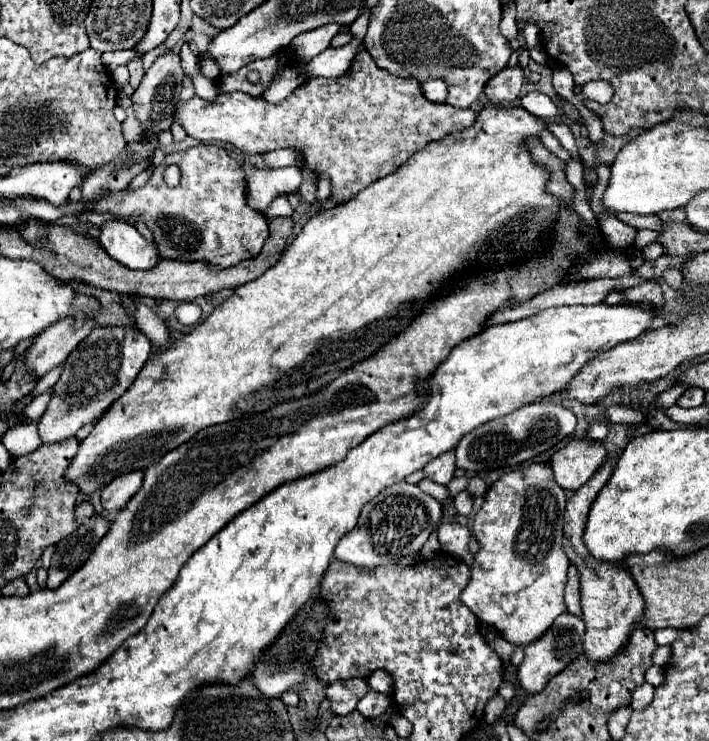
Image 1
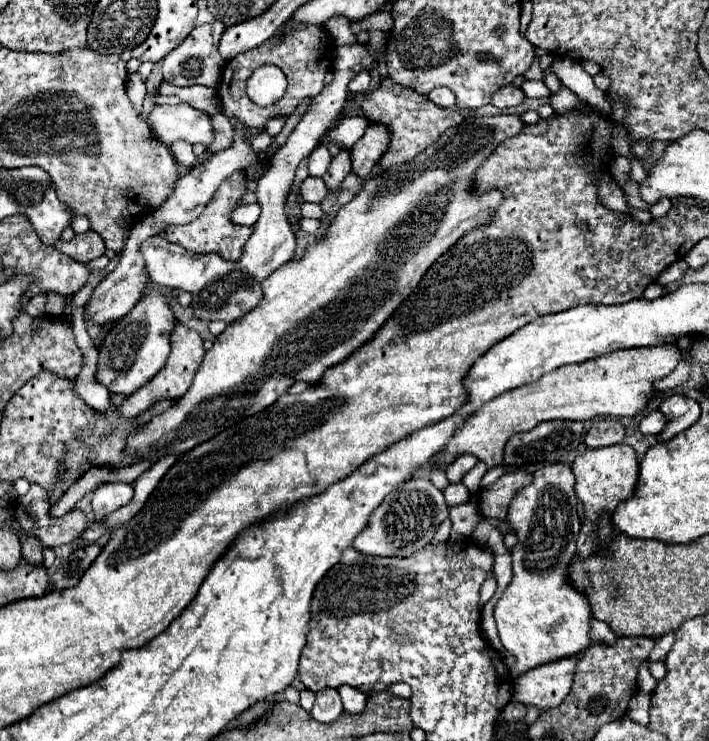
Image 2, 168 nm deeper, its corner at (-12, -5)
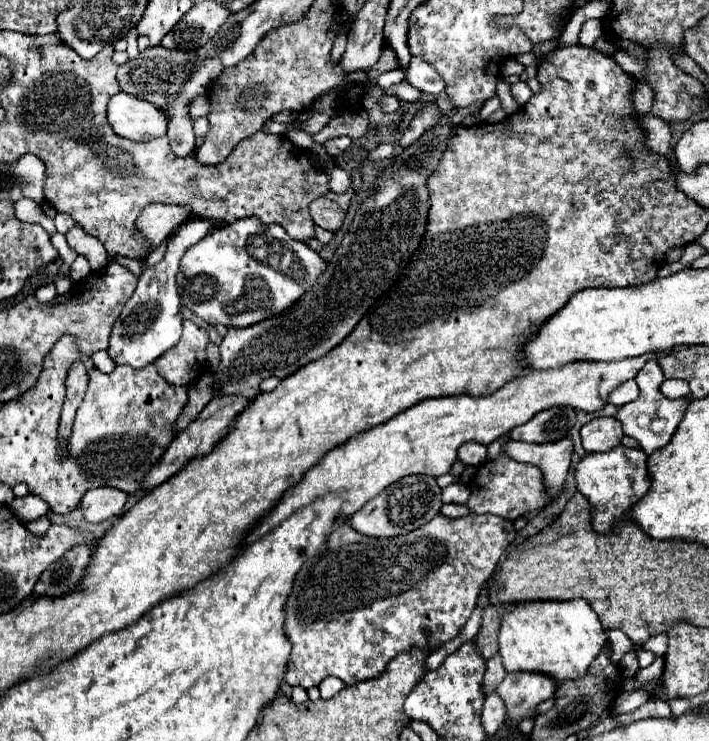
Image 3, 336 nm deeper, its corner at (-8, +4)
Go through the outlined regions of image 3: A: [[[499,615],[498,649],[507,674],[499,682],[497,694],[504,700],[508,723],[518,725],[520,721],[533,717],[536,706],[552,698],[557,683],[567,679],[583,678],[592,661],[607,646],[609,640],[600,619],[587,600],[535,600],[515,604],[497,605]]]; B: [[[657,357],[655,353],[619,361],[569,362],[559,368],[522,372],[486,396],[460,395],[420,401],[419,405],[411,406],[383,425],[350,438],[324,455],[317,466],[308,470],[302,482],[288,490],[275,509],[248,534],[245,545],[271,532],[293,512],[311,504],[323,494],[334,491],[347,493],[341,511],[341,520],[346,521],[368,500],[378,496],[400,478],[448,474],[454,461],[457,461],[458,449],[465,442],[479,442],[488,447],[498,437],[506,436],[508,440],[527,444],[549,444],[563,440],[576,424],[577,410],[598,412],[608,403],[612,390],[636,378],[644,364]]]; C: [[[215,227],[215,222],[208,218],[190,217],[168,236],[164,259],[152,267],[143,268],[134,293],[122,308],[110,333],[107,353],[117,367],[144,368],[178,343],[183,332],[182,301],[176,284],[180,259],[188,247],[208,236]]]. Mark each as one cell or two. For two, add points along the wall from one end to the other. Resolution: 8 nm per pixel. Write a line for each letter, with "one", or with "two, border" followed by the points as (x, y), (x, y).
A: two, border (507, 673), (519, 670), (539, 671), (549, 675), (557, 682)
B: two, border (575, 411), (570, 406), (554, 406), (542, 409), (524, 423), (516, 425), (507, 436)
C: one

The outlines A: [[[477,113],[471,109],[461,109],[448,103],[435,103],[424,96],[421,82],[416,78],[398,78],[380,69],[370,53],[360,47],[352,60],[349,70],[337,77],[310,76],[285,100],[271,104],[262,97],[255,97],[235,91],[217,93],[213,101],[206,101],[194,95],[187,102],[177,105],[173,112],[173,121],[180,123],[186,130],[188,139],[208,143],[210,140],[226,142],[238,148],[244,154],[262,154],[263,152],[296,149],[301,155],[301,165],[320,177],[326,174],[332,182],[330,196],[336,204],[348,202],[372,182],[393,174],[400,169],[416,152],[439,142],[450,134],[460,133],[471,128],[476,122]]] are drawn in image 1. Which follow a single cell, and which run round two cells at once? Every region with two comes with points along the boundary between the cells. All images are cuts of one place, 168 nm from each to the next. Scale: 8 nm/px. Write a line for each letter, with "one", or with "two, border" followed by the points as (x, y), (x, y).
A: one

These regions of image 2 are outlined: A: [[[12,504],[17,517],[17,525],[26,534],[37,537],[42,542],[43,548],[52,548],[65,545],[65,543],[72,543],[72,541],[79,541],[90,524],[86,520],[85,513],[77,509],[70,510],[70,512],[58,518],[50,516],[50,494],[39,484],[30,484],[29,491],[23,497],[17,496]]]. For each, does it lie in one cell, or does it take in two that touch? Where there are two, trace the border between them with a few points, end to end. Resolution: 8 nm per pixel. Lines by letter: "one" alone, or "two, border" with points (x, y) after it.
A: one

